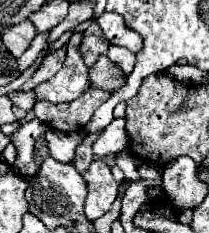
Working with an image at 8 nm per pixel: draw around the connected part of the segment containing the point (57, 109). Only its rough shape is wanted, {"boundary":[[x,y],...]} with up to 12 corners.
{"boundary":[[87,88],[69,104],[37,102],[49,128],[81,130],[111,94]]}

